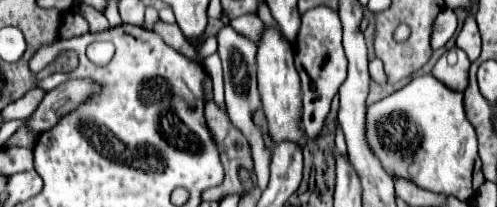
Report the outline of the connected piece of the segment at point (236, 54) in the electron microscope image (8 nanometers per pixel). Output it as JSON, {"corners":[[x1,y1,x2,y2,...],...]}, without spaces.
{"corners":[[224,26,218,32,218,54,220,54,222,66,224,66,224,90,226,90,228,118,234,124,234,128,240,130,250,144,254,174,258,178,260,190,264,190,268,186,268,178,270,178,272,150,264,144,262,130,254,124,254,112,260,110,260,94,258,94,258,86,256,86,256,50,258,50,256,44,252,44,248,38,244,38,236,30,232,30,232,26]]}

